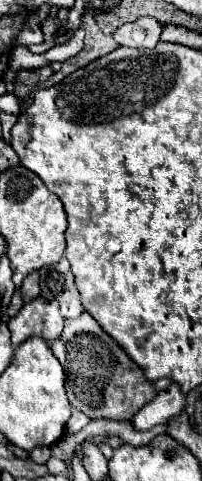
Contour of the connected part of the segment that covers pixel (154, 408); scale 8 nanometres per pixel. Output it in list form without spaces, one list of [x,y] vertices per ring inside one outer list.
[[[170,385],[168,389],[160,391],[154,401],[142,407],[132,419],[132,423],[138,431],[152,429],[154,425],[166,423],[170,417],[176,417],[178,411],[184,409],[184,405],[186,405],[186,395],[180,393],[178,385]]]

